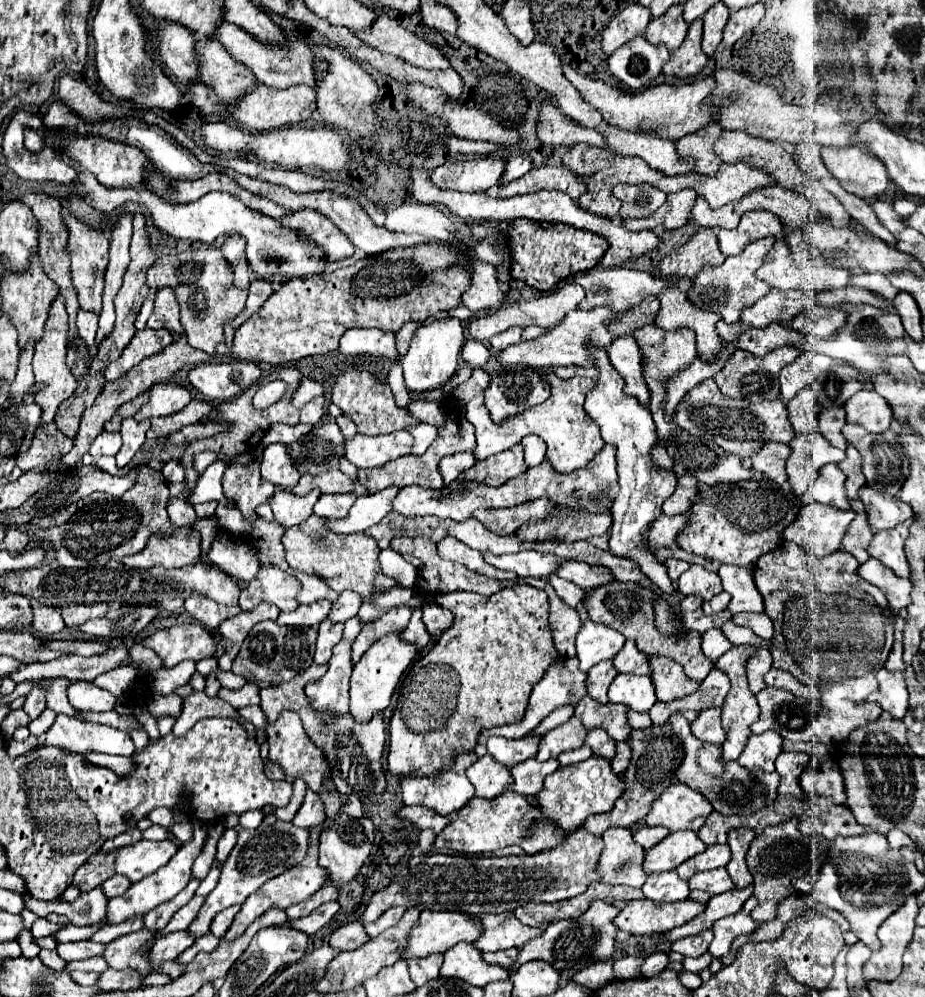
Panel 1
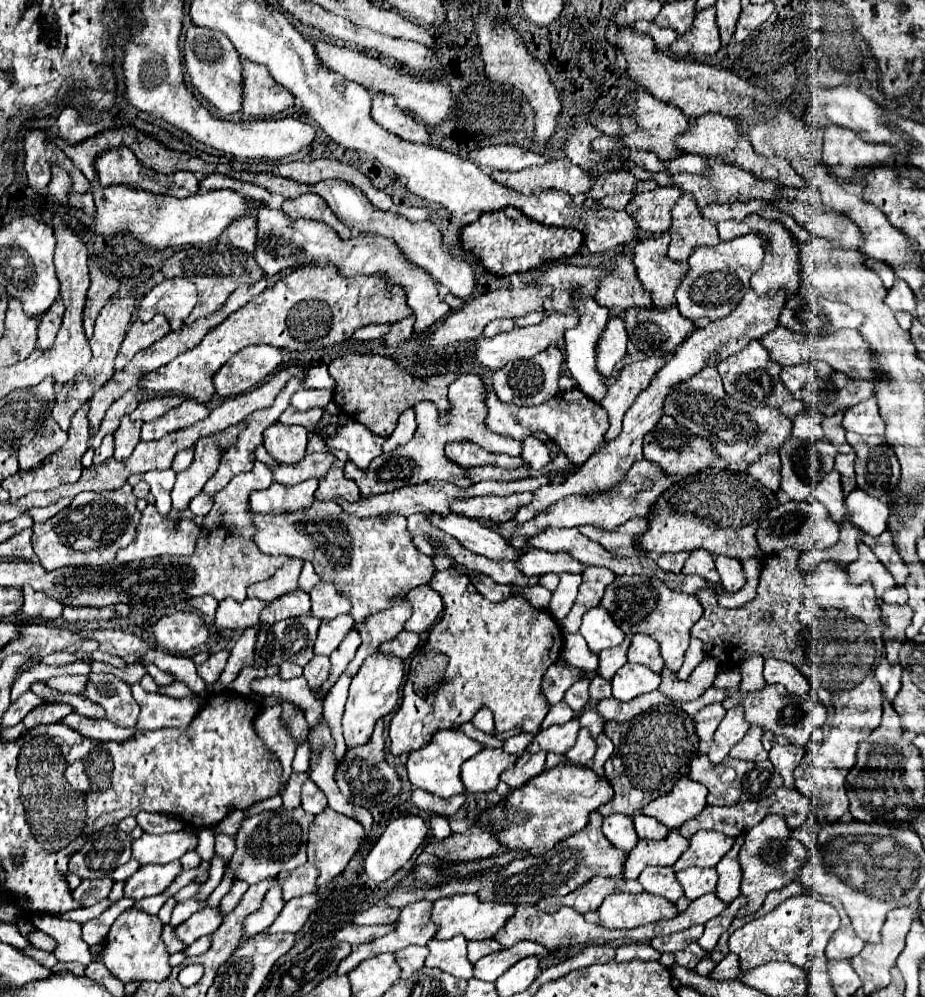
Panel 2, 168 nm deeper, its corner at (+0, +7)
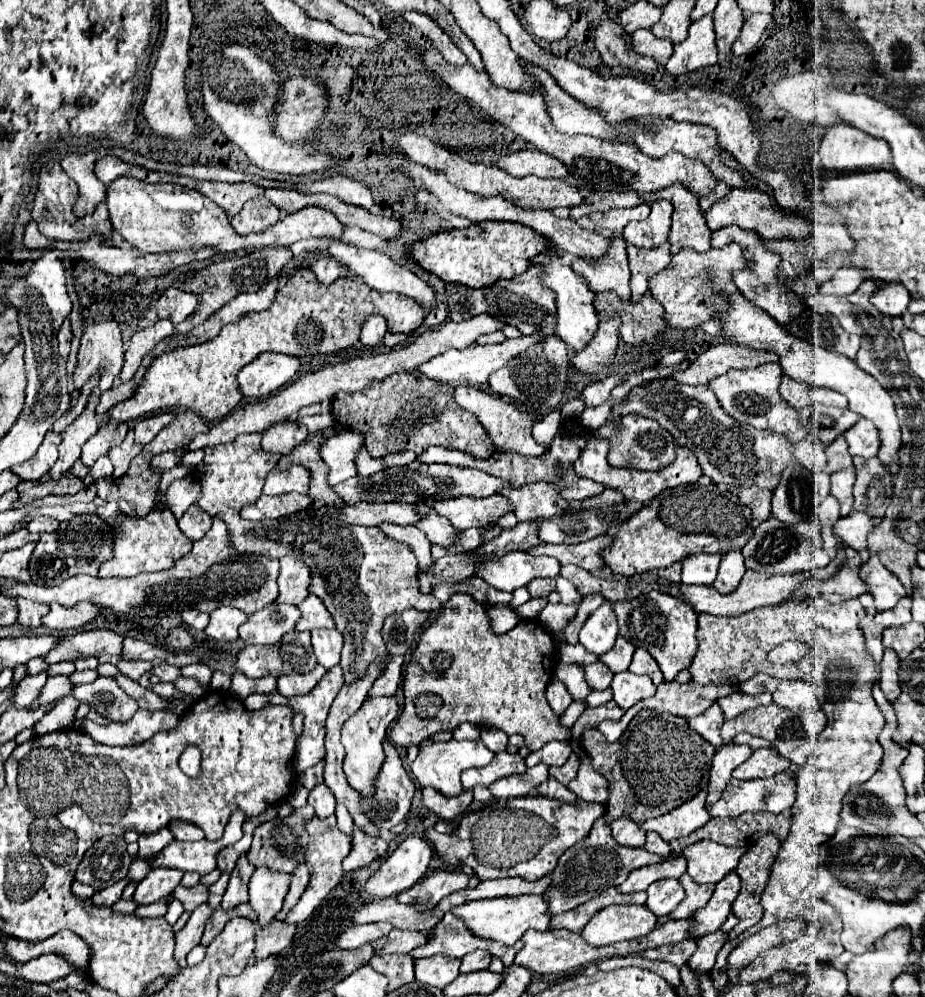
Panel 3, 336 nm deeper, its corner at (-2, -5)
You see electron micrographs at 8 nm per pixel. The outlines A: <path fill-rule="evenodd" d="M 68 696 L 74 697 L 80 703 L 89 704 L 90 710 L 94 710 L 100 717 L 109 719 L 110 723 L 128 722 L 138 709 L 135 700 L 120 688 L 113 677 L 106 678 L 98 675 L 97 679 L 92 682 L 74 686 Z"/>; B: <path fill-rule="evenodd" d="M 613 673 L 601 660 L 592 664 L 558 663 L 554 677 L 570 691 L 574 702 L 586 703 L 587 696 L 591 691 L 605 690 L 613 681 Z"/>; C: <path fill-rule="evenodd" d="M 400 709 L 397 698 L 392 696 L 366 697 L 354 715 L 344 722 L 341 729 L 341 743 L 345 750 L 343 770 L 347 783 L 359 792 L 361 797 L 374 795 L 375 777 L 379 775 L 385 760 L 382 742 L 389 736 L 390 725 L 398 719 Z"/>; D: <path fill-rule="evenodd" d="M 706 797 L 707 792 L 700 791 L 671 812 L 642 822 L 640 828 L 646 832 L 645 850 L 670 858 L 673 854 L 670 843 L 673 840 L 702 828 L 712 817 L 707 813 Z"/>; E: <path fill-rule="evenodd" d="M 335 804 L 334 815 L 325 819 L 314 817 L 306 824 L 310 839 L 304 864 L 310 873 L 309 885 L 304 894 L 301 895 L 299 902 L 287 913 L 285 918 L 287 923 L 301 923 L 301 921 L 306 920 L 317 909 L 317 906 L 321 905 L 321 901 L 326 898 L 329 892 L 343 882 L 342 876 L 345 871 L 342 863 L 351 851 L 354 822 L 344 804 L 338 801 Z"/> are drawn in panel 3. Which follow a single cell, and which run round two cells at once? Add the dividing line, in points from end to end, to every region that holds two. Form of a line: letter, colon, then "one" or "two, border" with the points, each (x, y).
A: one
B: two, border (583, 666), (583, 677), (591, 690)
C: one
D: two, border (646, 833), (649, 830), (654, 831), (669, 843)
E: two, border (334, 814), (336, 825), (351, 838)

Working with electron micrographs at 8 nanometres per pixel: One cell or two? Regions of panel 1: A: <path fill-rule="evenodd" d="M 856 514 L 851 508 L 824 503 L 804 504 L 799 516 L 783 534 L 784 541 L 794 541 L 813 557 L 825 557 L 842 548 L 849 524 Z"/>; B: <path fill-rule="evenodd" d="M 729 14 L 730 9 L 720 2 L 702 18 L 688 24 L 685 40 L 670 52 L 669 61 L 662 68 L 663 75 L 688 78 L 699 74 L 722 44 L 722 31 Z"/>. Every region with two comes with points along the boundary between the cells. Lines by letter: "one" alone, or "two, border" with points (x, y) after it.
A: one
B: two, border (702, 18), (701, 38), (699, 41), (700, 49), (709, 60)

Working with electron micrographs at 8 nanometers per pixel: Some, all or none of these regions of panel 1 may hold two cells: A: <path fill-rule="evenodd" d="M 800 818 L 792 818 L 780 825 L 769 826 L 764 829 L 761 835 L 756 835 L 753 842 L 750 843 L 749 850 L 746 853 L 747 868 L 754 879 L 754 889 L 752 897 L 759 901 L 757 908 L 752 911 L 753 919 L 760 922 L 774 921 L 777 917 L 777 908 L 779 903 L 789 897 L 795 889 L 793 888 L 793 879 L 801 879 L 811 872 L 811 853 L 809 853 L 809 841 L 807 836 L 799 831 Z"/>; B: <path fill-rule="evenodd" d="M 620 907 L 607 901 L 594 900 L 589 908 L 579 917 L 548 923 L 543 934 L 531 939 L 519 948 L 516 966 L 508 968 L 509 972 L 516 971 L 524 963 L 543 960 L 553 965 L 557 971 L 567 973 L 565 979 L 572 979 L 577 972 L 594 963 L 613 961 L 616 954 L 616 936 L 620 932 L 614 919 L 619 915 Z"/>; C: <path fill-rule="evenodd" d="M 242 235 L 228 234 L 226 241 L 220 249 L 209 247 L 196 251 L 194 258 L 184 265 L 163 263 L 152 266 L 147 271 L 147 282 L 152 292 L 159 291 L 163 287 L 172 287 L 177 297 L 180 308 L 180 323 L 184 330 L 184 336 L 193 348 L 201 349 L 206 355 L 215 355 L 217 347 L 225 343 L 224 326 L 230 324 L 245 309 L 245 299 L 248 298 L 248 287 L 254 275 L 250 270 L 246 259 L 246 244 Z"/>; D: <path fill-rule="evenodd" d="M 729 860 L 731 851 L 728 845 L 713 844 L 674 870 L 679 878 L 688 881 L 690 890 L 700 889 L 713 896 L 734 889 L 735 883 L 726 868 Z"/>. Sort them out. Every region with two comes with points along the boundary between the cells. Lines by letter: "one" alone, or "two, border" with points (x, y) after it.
A: one
B: one
C: two, border (220, 249), (232, 271), (232, 283), (239, 288), (247, 290)
D: two, border (725, 866), (700, 870), (688, 881)

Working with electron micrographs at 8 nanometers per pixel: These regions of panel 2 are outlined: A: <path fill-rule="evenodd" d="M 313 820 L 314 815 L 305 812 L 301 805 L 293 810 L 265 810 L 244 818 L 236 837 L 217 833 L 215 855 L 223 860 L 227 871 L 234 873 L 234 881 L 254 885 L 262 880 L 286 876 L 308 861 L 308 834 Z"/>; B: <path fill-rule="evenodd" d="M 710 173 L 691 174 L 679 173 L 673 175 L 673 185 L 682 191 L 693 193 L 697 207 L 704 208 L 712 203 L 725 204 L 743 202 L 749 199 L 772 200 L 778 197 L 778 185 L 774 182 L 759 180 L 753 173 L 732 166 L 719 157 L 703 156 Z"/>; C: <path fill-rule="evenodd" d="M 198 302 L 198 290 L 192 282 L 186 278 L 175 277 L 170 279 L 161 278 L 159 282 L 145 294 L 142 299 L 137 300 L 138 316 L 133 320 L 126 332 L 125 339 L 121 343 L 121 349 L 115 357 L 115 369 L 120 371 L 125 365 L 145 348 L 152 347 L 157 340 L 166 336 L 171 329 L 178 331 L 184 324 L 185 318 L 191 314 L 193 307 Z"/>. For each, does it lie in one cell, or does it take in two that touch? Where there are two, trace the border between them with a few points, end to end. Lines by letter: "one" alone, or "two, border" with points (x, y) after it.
A: two, border (234, 837), (235, 849), (226, 866)
B: one
C: two, border (137, 318), (148, 321), (157, 313), (162, 313), (171, 328)

